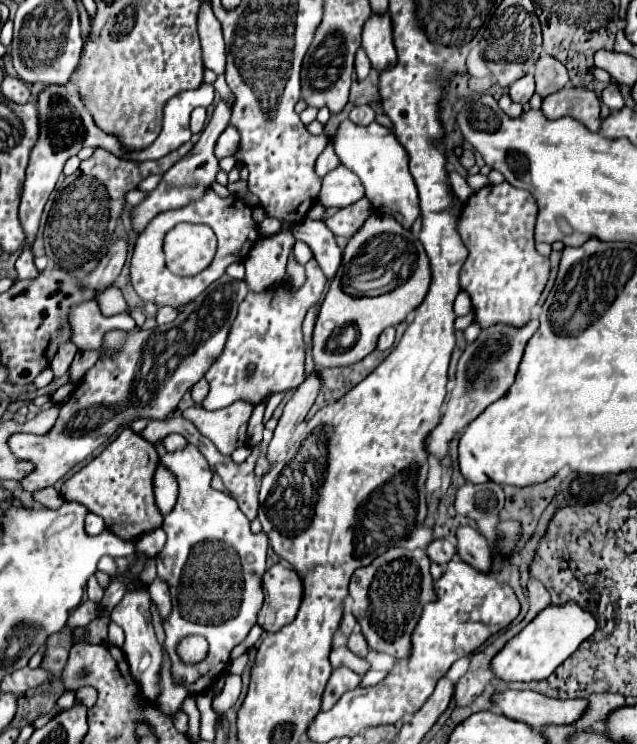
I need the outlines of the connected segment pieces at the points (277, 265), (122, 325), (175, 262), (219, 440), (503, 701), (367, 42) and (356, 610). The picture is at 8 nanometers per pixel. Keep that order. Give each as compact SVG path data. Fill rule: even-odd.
M288 230L256 240L256 246L244 260L246 284L252 292L264 292L284 280L286 260L292 246L292 232Z
M84 300L74 304L68 312L70 324L70 342L76 344L78 350L100 350L106 332L110 330L134 330L136 324L130 314L114 314L104 316L96 304L96 300Z
M180 224L164 240L166 266L176 276L196 276L210 266L216 254L216 234L208 226Z
M234 402L228 408L212 412L200 406L192 406L184 410L182 416L188 418L206 438L210 438L222 454L230 456L236 448L248 442L246 422L252 414L252 408L254 406L248 406L248 402Z
M504 690L496 706L500 706L500 714L506 714L508 718L524 722L532 728L542 728L550 724L564 726L578 722L588 708L588 700L554 700L530 690Z
M384 14L384 18L370 16L362 30L362 48L366 50L376 72L384 72L396 66L396 50L392 46L392 20L388 14Z
M390 548L370 566L358 568L350 580L352 614L358 620L370 650L386 652L396 660L404 660L412 650L412 632L420 620L422 608L436 600L434 580L430 576L430 558L426 550Z

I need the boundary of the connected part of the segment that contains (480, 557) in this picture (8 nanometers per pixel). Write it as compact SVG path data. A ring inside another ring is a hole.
M460 526L456 530L456 550L458 550L458 556L468 562L470 566L474 566L476 570L480 572L488 572L490 570L490 548L488 548L488 542L486 538L474 530L472 526Z

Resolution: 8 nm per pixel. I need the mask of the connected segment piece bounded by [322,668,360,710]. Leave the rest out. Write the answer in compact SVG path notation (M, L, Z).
M336 668L326 686L326 692L322 698L322 710L330 710L344 692L358 688L358 684L360 684L360 676L356 672L348 670L348 668Z

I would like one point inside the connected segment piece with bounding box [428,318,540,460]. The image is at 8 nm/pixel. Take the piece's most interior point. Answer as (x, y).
(487, 369)

